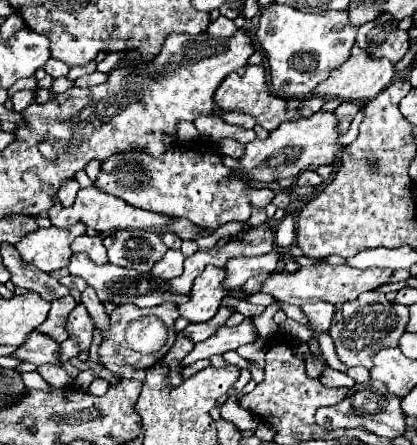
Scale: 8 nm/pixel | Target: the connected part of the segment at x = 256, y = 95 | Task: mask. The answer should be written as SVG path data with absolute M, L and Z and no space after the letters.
M247 65L243 75L231 73L229 77L225 77L225 81L221 81L221 85L217 87L215 95L215 105L223 111L241 111L241 113L249 113L251 117L255 117L257 125L261 125L267 131L277 129L283 121L295 121L301 117L309 117L313 113L317 113L325 99L323 97L301 97L301 99L283 99L277 95L271 95L267 83L265 83L265 69L261 65Z

